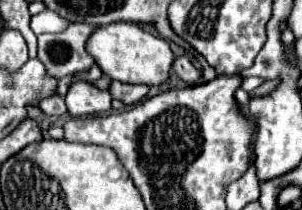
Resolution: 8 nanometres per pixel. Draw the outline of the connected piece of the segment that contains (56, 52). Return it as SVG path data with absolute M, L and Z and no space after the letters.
M75 22L61 34L41 34L39 58L47 66L49 74L63 78L67 74L89 70L93 66L93 58L85 50L85 44L95 30L97 26L93 24Z

